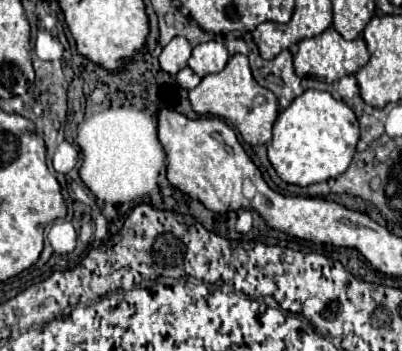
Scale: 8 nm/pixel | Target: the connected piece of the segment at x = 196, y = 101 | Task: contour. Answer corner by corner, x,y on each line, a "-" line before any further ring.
243,54
231,56
221,72
205,76
199,86
189,92
189,102
197,114
219,116
221,120
225,120
251,146
267,144
271,140
271,130
279,114
275,94
255,82
249,70
249,60

